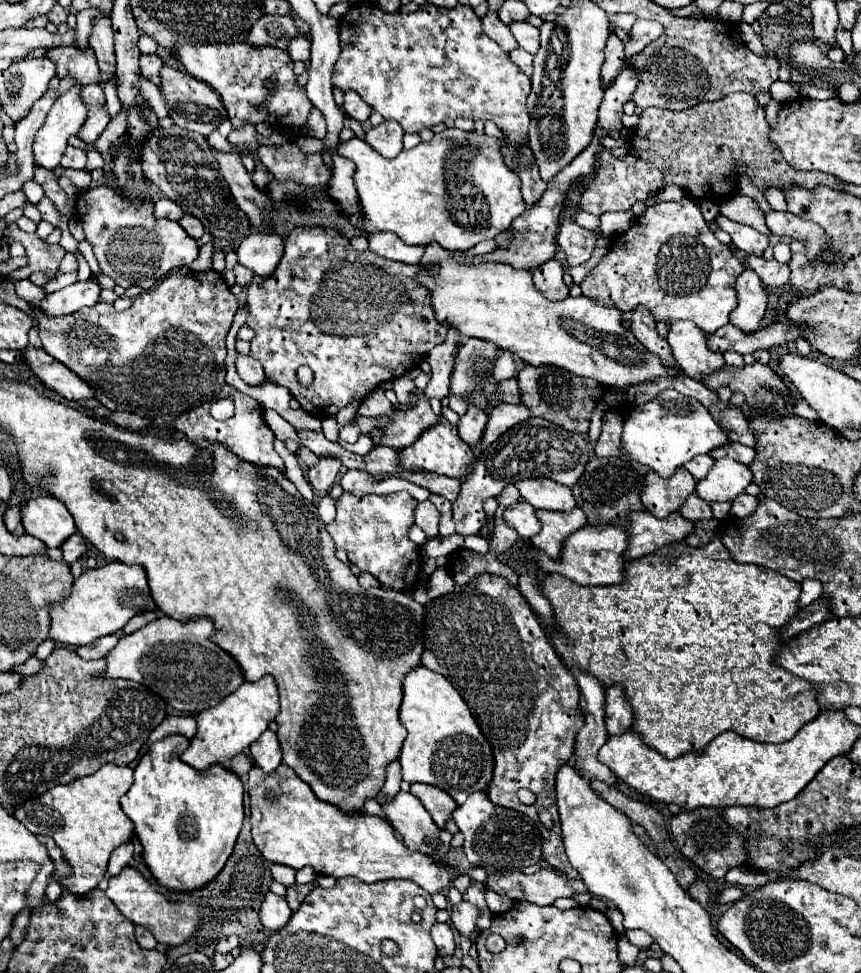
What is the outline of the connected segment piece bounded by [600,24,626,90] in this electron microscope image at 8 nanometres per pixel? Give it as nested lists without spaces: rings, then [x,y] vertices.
[[[610,24],[610,38],[606,42],[606,60],[602,64],[602,74],[600,74],[600,82],[602,82],[602,88],[606,90],[608,84],[618,76],[618,72],[622,70],[624,62],[626,62],[626,56],[624,56],[624,42],[614,34],[614,24]]]

